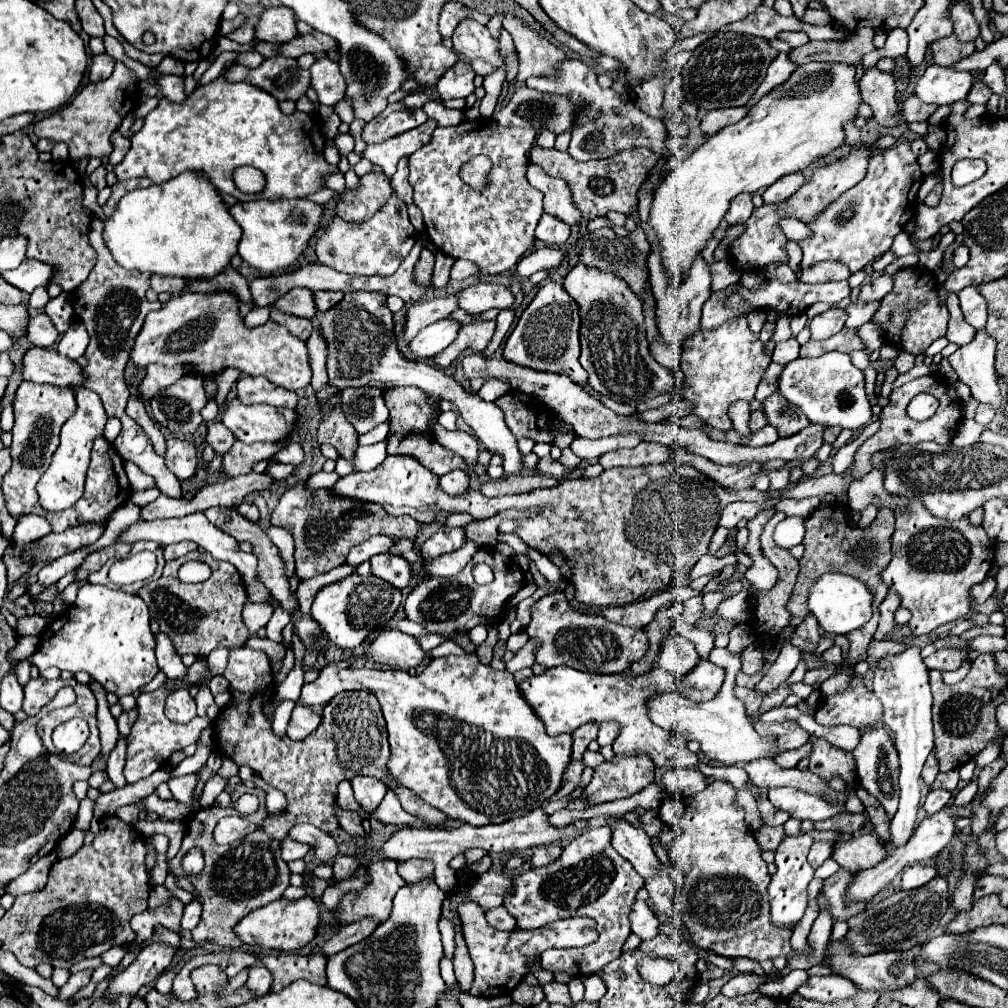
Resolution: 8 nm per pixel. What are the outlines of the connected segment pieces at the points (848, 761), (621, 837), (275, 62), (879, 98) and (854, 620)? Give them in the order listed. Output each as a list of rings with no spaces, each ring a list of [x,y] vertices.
[[[811,738],[811,740],[813,740],[813,754],[809,756],[811,772],[819,774],[825,780],[831,780],[831,776],[839,774],[847,784],[855,782],[855,762],[849,752],[831,746],[823,738]]]
[[[615,818],[609,822],[613,828],[613,846],[621,852],[623,858],[627,858],[633,868],[645,878],[659,876],[659,858],[653,852],[651,838],[645,834],[645,830],[631,826],[623,818]]]
[[[273,56],[267,58],[259,68],[247,68],[241,64],[233,64],[225,80],[229,82],[249,82],[259,88],[265,88],[277,100],[299,100],[309,88],[309,72],[299,68],[295,58]]]
[[[863,68],[863,76],[859,80],[859,86],[863,90],[863,100],[873,108],[875,120],[887,128],[897,126],[899,118],[899,106],[897,106],[897,82],[893,74],[873,68]]]
[[[823,574],[809,594],[809,610],[829,634],[849,634],[867,624],[871,620],[871,604],[873,592],[861,580],[845,574]]]

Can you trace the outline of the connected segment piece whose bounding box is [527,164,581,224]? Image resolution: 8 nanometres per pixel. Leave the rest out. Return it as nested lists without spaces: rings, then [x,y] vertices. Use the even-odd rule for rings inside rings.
[[[529,164],[527,168],[527,180],[533,188],[539,188],[543,192],[543,210],[547,214],[557,216],[559,220],[567,224],[575,224],[581,220],[579,208],[573,202],[571,188],[561,178],[551,178],[545,172],[541,172],[535,164]]]

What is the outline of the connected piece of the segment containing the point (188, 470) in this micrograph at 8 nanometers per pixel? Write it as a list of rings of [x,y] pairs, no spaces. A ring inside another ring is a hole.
[[[167,436],[167,454],[165,454],[167,468],[179,478],[189,480],[197,470],[197,450],[191,442]]]

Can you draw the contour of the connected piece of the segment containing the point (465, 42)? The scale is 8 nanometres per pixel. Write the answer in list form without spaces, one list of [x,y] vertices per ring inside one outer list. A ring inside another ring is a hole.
[[[465,18],[453,32],[453,50],[465,54],[469,60],[483,58],[493,66],[501,68],[503,60],[499,58],[499,44],[489,34],[487,26],[479,24],[473,18]]]

